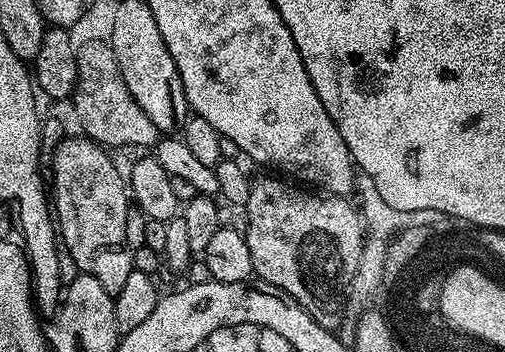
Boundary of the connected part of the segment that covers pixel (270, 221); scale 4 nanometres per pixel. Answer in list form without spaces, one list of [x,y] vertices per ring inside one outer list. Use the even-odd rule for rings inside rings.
[[[261,177],[249,186],[249,198],[243,206],[243,213],[249,226],[243,229],[247,251],[251,251],[253,272],[266,285],[274,285],[291,299],[295,299],[327,331],[340,330],[345,317],[345,292],[350,292],[353,276],[359,267],[361,251],[361,214],[358,206],[344,196],[322,195],[320,192],[304,193],[292,189],[273,177]]]

